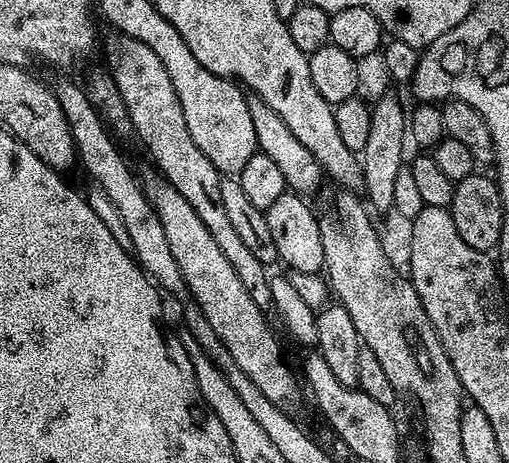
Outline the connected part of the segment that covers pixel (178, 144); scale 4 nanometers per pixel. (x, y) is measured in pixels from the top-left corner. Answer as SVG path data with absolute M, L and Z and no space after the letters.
M114 33L111 36L106 43L106 59L110 62L108 70L116 89L120 89L120 97L124 97L124 109L128 109L133 134L138 134L139 141L146 146L146 151L150 154L151 161L159 167L155 168L162 178L174 186L176 193L180 193L180 197L184 197L184 201L188 201L192 209L196 209L200 221L204 221L208 233L212 233L216 245L220 245L224 257L228 257L232 270L240 277L240 282L251 295L252 301L256 301L256 305L264 309L273 308L271 272L266 272L269 271L267 264L261 263L244 246L243 239L230 224L220 193L223 176L214 168L212 161L208 161L208 157L200 153L196 141L192 141L192 133L188 133L188 124L184 121L184 109L180 109L180 97L176 97L168 69L164 69L160 57L156 57L156 53L148 49L148 45L127 35Z

